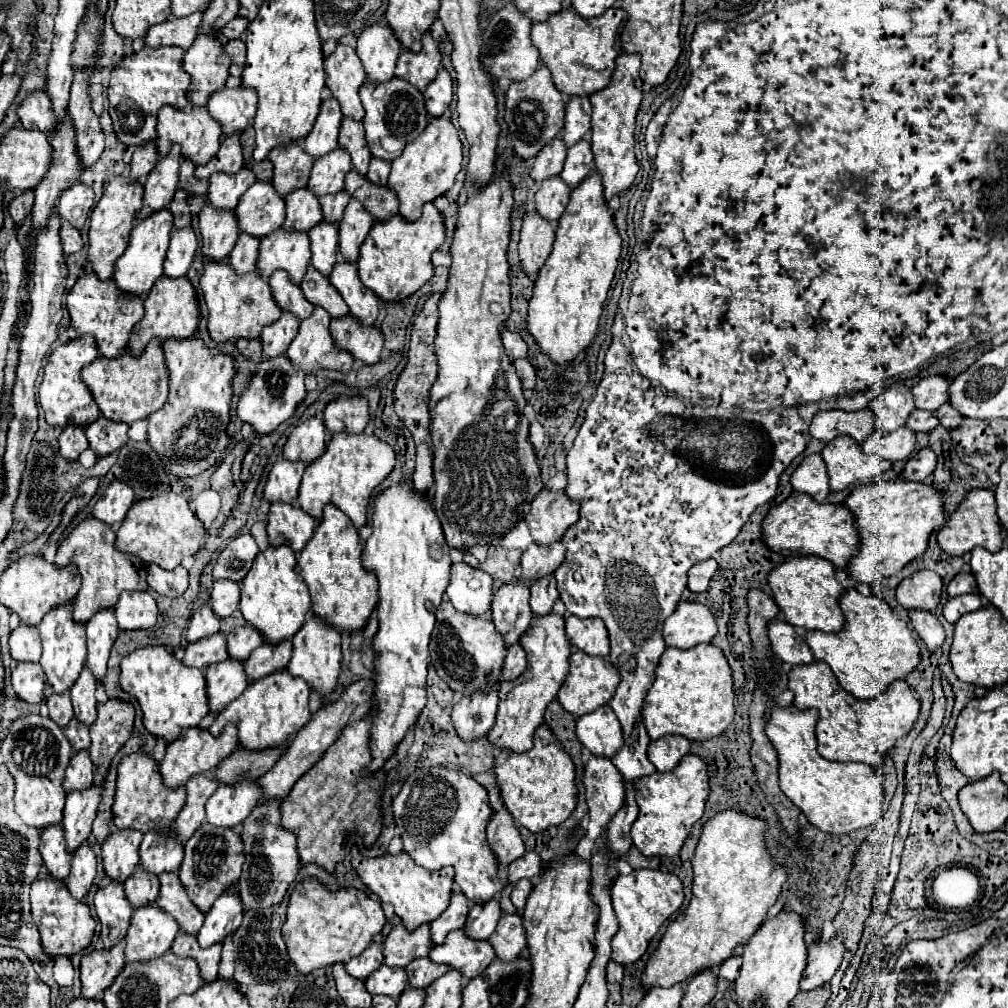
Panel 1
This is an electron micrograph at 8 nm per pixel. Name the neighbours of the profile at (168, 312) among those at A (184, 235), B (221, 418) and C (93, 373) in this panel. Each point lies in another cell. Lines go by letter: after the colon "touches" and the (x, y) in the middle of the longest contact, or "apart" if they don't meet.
A: touches (173, 278)
B: touches (178, 338)
C: touches (144, 347)

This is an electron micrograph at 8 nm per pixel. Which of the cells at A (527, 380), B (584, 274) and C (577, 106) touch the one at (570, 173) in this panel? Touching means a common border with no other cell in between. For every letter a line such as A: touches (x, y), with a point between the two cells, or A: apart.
A: apart
B: touches (582, 181)
C: touches (576, 143)

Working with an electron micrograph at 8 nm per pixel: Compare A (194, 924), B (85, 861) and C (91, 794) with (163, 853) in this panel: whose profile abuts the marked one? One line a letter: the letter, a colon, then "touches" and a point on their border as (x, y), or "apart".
A: touches (167, 872)
B: apart
C: apart

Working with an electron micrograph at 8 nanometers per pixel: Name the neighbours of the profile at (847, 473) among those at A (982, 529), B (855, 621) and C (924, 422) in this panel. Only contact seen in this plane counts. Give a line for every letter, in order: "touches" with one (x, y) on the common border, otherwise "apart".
A: apart
B: apart
C: apart

